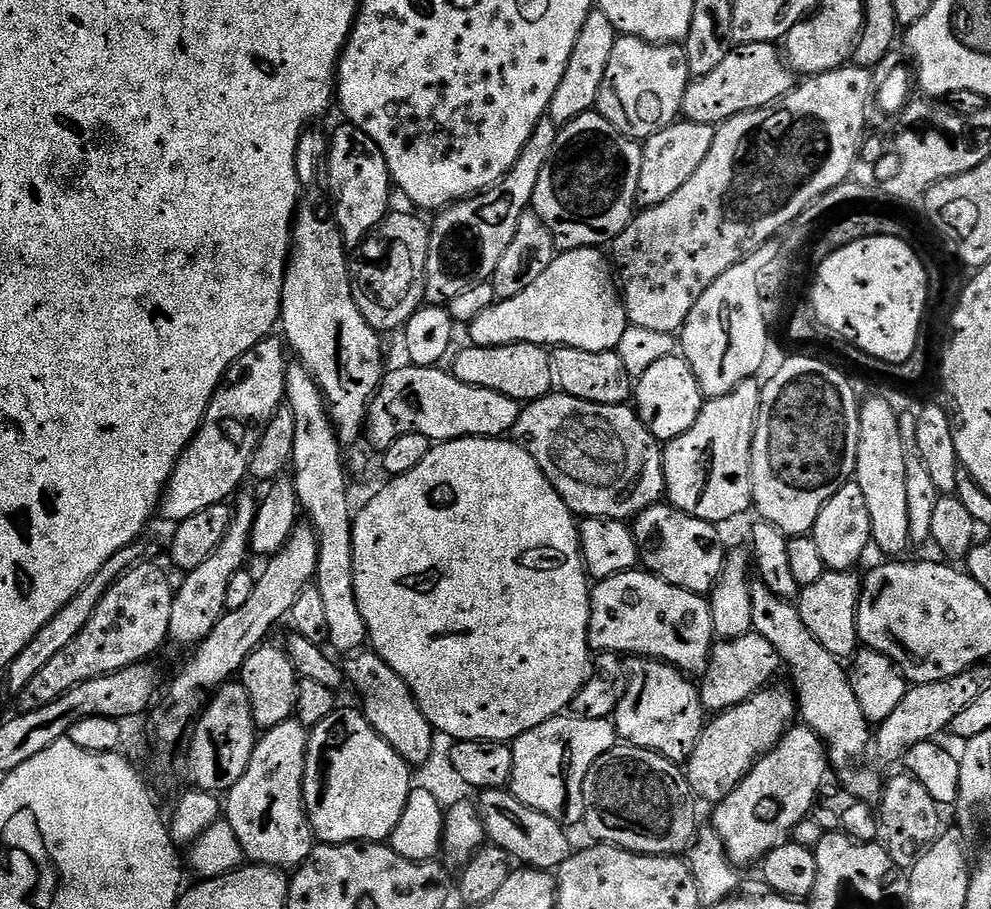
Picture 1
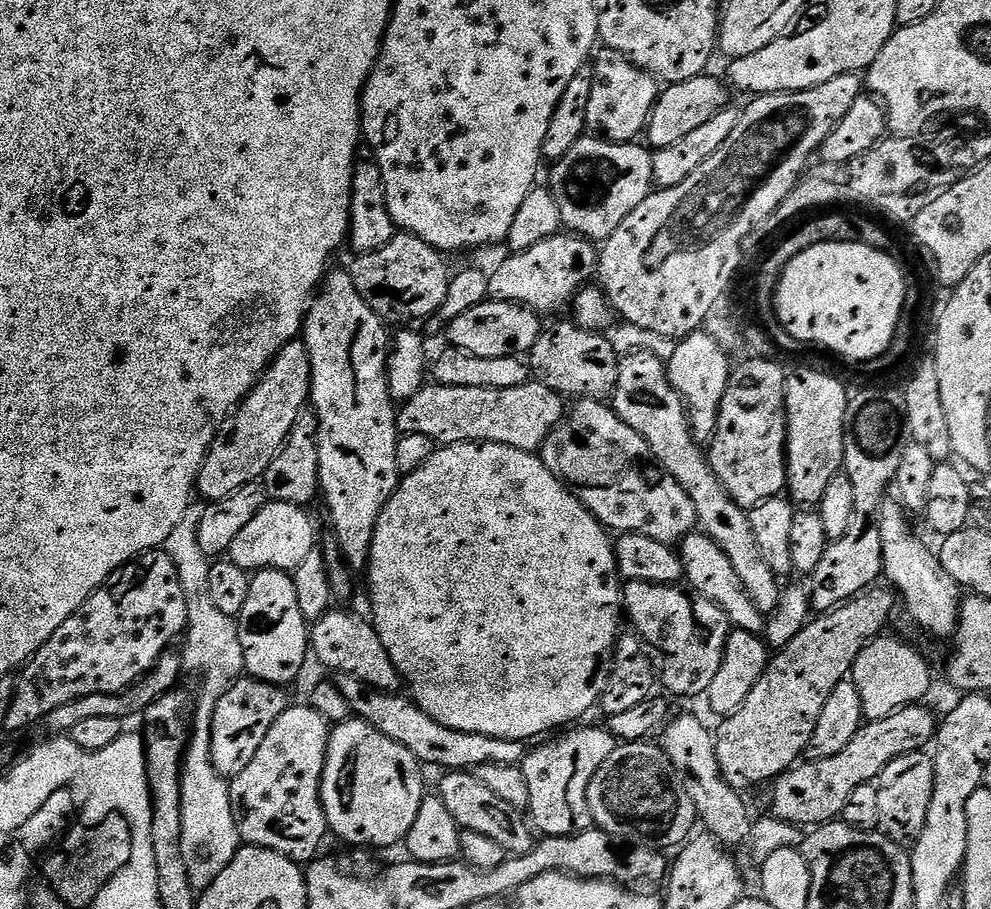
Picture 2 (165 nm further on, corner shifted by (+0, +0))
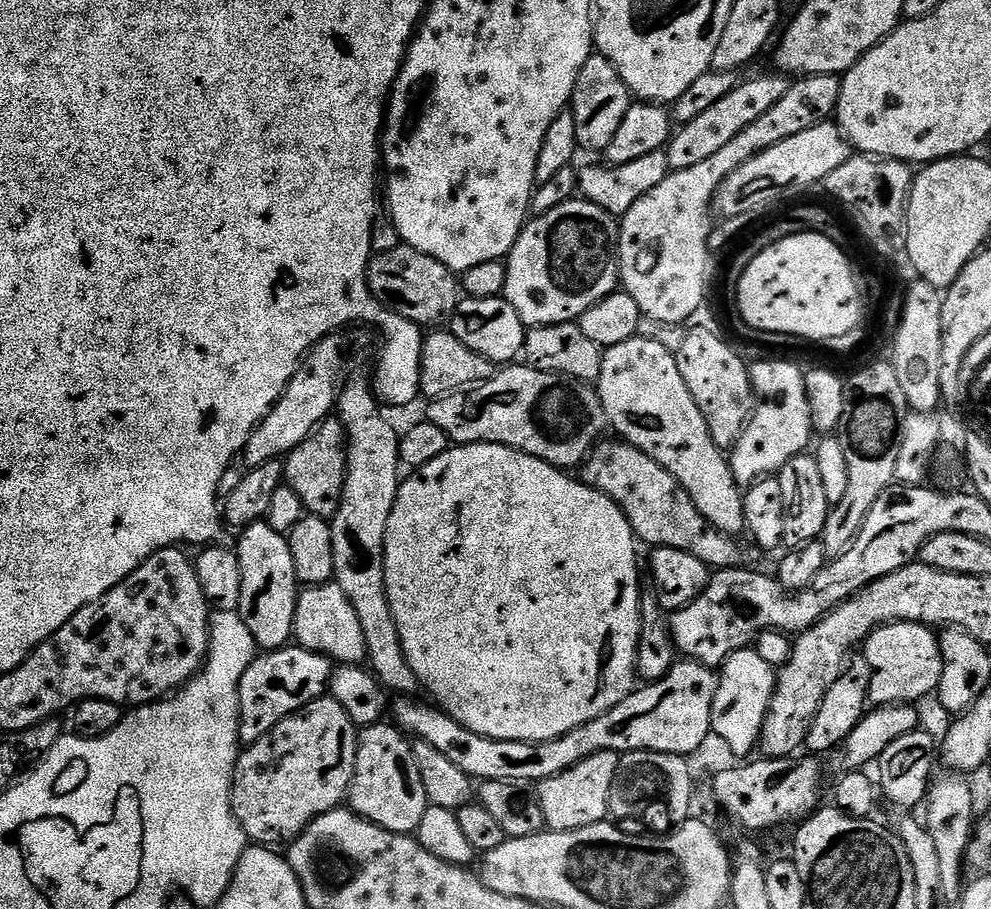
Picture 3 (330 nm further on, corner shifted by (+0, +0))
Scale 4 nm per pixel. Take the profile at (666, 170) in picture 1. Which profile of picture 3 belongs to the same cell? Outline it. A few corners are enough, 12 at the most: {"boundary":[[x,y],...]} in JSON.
{"boundary":[[783,75],[741,79],[679,125],[669,169],[690,170],[758,122],[788,89]]}

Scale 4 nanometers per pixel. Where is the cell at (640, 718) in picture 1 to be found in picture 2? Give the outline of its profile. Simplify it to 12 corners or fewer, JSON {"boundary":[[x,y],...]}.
{"boundary":[[675,716],[658,743],[699,823],[744,844],[754,816],[720,776],[713,729]]}

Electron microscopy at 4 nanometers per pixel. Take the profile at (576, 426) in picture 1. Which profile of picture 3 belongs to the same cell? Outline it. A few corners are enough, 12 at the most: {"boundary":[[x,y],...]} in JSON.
{"boundary":[[601,439],[582,479],[626,514],[637,541],[741,563],[654,458]]}

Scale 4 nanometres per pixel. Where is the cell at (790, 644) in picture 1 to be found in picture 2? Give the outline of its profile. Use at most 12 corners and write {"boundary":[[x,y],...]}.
{"boundary":[[621,356],[610,407],[694,502],[754,606],[780,604],[747,511],[696,443],[665,361]]}

